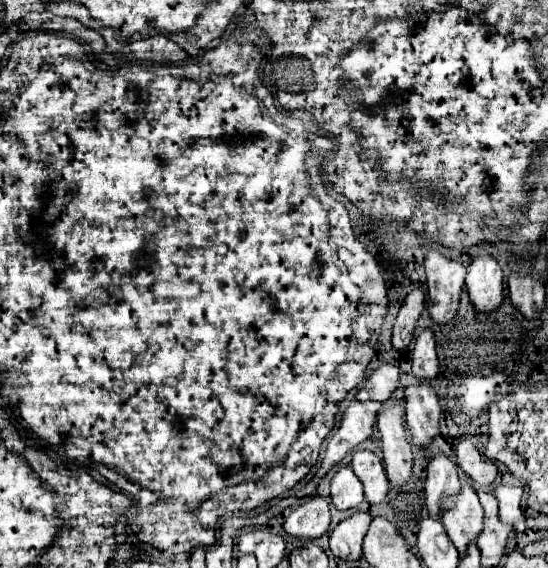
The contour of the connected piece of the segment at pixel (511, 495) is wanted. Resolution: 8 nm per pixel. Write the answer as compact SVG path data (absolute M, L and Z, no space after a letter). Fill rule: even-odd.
M498 484L492 494L498 498L500 502L500 520L508 522L508 524L522 524L526 520L524 510L520 506L524 488L522 486L514 486L514 484Z

